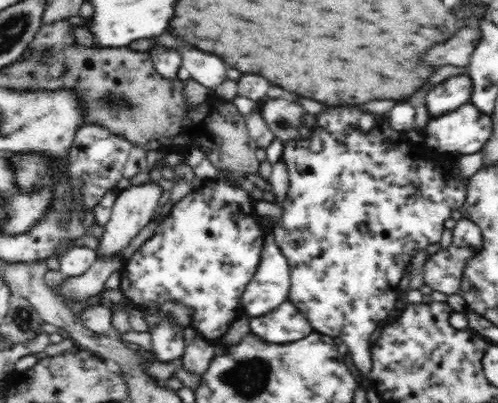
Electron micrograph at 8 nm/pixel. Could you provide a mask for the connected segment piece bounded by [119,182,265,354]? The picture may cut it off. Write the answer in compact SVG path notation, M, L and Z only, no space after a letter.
M206 182L202 188L190 190L184 198L172 204L172 212L170 216L164 216L160 224L155 228L152 236L146 240L142 246L134 254L124 262L124 269L121 271L121 283L119 289L125 296L135 304L148 304L148 306L160 306L166 300L174 300L174 302L182 302L186 306L190 306L194 310L194 326L193 329L200 333L203 338L215 347L217 353L223 354L229 346L224 344L222 338L226 336L226 332L230 330L231 324L242 314L241 298L246 285L258 270L261 261L261 252L264 246L264 232L260 229L259 215L254 212L252 202L250 202L250 194L244 192L242 188L238 188L236 184L228 184L228 182Z

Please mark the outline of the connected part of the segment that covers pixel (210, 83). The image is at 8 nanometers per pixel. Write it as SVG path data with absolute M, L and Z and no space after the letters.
M184 49L181 52L181 66L190 72L191 78L212 92L226 80L224 60L202 50Z

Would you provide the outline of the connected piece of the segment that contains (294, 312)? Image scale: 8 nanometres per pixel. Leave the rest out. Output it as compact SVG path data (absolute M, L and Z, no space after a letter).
M290 301L283 302L268 314L250 318L250 329L256 337L270 343L292 343L314 332L313 326Z

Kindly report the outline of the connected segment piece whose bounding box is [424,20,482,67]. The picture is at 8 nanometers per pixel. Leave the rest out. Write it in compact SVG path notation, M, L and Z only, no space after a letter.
M472 21L466 24L466 28L458 30L458 34L454 38L450 38L444 44L434 46L432 50L428 50L424 54L424 62L432 64L432 66L468 66L471 56L481 41L482 33L479 23Z

